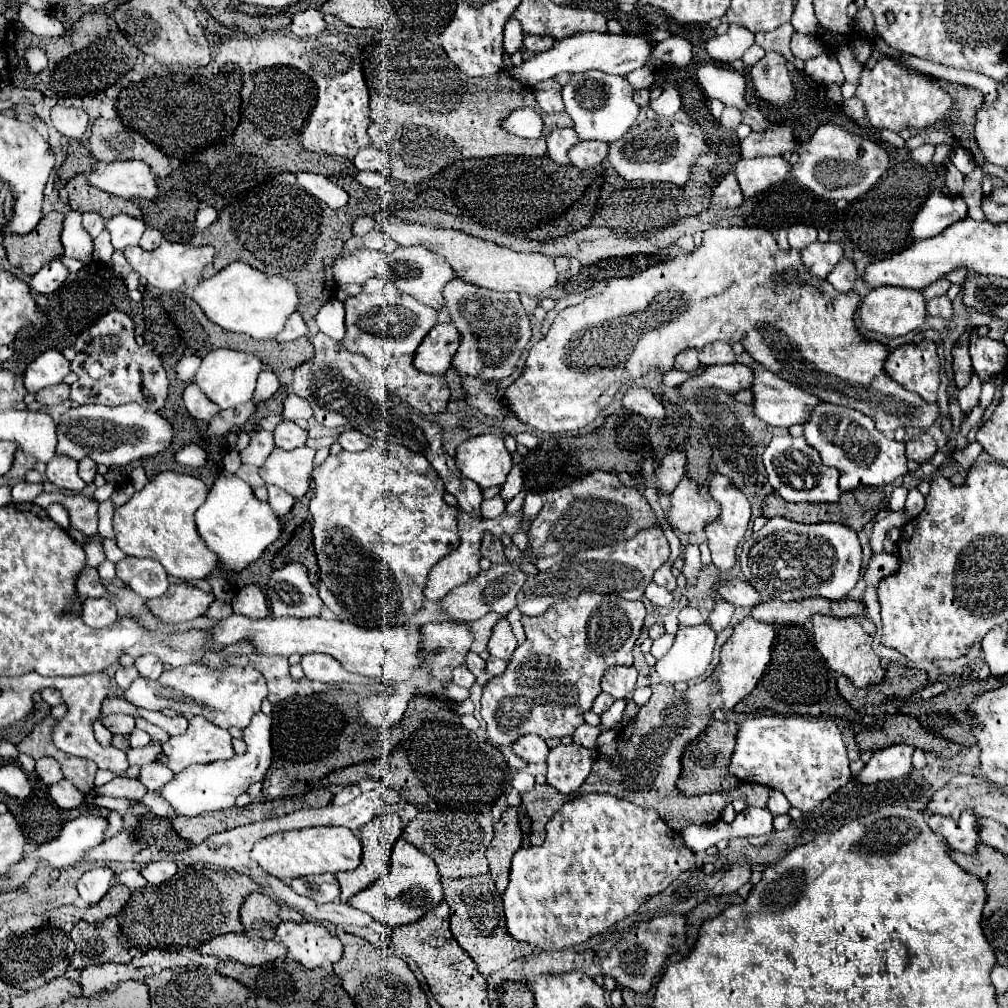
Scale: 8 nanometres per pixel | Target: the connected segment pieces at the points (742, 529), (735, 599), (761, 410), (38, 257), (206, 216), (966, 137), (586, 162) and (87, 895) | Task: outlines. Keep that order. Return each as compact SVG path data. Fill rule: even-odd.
M712 475L710 479L710 485L708 485L708 491L710 495L714 495L714 499L718 499L720 507L722 507L722 513L718 515L718 519L714 519L714 523L710 523L704 533L706 533L706 543L712 551L712 563L718 571L726 573L734 567L736 563L736 545L744 539L746 535L746 529L748 529L748 521L750 521L750 515L752 515L752 509L750 509L750 503L748 499L744 497L744 493L734 487L724 475Z
M730 579L720 585L718 595L738 607L756 607L758 603L762 603L762 595L750 583L740 579Z
M744 351L742 355L736 357L738 363L746 363L754 369L754 383L752 383L752 391L754 391L754 413L766 421L772 427L792 427L796 423L806 423L814 411L814 407L818 403L822 403L822 399L818 399L816 395L810 395L808 391L800 389L794 383L788 383L786 379L780 379L778 375L774 375L772 371L766 371L764 367L760 367L758 363L754 363L754 359L750 359L748 351Z
M48 213L40 219L38 227L30 231L30 235L6 235L4 249L12 267L22 269L26 275L34 275L42 265L50 263L64 255L64 247L60 243L62 231L62 213Z
M200 205L198 213L196 213L196 223L194 223L196 231L206 229L212 221L216 221L216 217L218 217L218 213L216 213L216 209L212 205Z
M932 79L936 81L942 89L946 89L946 93L950 93L954 105L952 109L948 111L946 119L942 119L940 123L944 123L946 127L954 125L956 123L956 129L954 135L958 135L958 139L962 141L962 147L968 149L976 163L978 165L984 165L984 155L982 151L978 151L978 145L974 143L974 115L976 115L976 109L982 105L984 101L984 95L978 91L978 89L972 89L972 87L964 87L964 85L958 85L958 83L950 83L950 81L942 81L942 79ZM954 115L956 115L956 121L954 121Z
M582 141L578 147L570 149L570 163L578 169L588 169L600 165L608 155L608 143L604 141Z
M92 869L92 871L86 871L84 873L84 881L80 879L78 883L78 891L80 891L80 897L84 899L86 905L94 905L98 903L98 899L116 883L114 881L114 873L110 869Z

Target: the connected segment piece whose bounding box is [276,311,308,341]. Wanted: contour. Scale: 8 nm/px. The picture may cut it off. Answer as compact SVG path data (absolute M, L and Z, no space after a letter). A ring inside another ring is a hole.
M296 311L296 313L288 319L284 331L278 333L276 339L278 339L278 341L292 341L292 339L302 337L302 335L308 335L308 325L302 321L302 315Z

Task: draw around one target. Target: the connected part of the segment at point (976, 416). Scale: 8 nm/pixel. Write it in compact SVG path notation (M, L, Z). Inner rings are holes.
M976 407L968 417L966 417L966 423L962 425L962 435L968 435L970 433L970 429L974 429L976 425L978 425L978 421L980 421L980 417L982 417L982 409L980 407ZM980 411L980 413L978 413Z

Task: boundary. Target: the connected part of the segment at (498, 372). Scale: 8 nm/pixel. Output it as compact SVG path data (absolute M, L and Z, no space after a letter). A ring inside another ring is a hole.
M456 277L446 285L444 297L446 309L462 333L460 349L452 357L452 367L458 371L458 375L478 377L482 381L502 381L510 377L516 369L520 353L532 339L530 317L524 311L518 293L494 293L490 289L462 283L462 279Z

